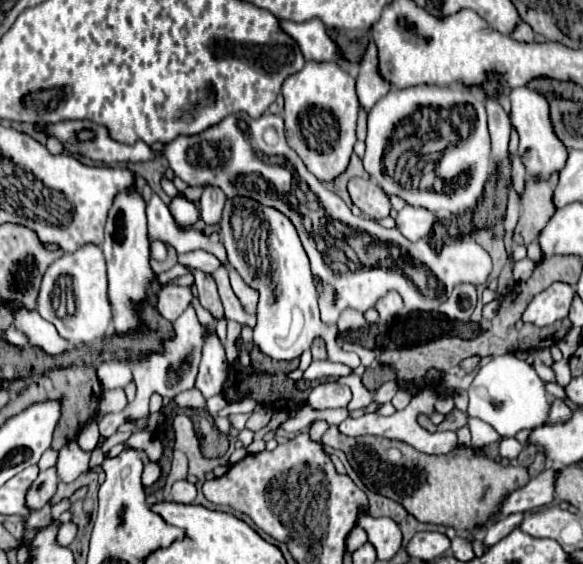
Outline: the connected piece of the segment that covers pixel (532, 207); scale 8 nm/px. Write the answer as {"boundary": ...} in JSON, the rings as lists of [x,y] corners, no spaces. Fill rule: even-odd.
{"boundary":[[[526,180],[526,188],[522,192],[522,214],[520,220],[514,228],[514,240],[518,244],[528,246],[538,238],[546,222],[554,214],[554,204],[552,204],[552,186],[548,180]]]}

